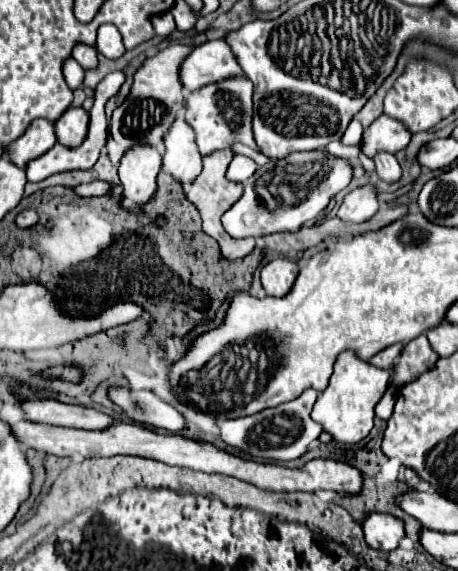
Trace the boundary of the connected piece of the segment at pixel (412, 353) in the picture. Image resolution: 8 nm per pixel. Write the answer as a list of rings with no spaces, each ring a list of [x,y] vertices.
[[[425,334],[411,340],[403,349],[399,362],[395,364],[393,386],[399,388],[403,382],[415,380],[419,374],[431,370],[439,356],[432,350]]]

